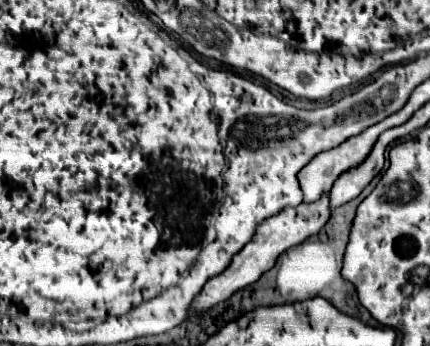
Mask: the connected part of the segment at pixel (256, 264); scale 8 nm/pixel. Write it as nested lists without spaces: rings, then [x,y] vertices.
[[[328,194],[322,196],[318,202],[314,202],[314,206],[306,206],[304,202],[296,208],[286,208],[280,214],[268,218],[268,222],[260,224],[254,238],[242,248],[242,252],[238,252],[238,256],[234,256],[232,264],[216,278],[212,278],[206,286],[204,292],[198,296],[198,302],[194,302],[194,312],[204,312],[208,308],[212,308],[218,302],[228,300],[238,288],[244,288],[252,282],[256,282],[266,270],[270,270],[276,262],[276,258],[286,252],[292,246],[302,244],[306,238],[314,236],[320,232],[320,228],[328,222],[330,218],[330,208],[328,208]]]

